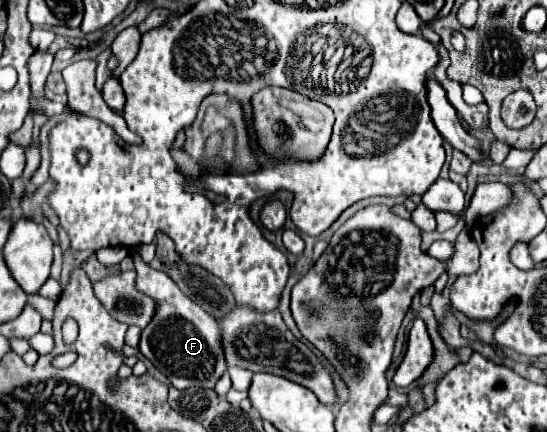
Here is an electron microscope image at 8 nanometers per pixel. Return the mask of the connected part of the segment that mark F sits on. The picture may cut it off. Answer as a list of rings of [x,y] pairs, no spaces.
[[[130,248],[130,256],[134,258],[134,266],[138,276],[136,276],[136,286],[142,294],[154,298],[158,302],[158,310],[154,312],[154,318],[150,320],[150,324],[142,330],[142,338],[140,338],[140,352],[172,382],[174,388],[178,390],[186,390],[186,388],[214,388],[214,384],[218,382],[218,378],[226,372],[226,360],[224,360],[224,350],[222,350],[222,328],[220,322],[216,322],[216,318],[212,318],[210,314],[206,314],[196,302],[192,302],[190,298],[186,298],[186,294],[182,294],[182,290],[178,288],[175,282],[162,271],[155,270],[148,266],[146,262],[142,262],[140,254],[136,248]]]

